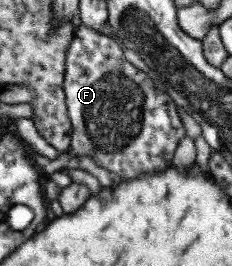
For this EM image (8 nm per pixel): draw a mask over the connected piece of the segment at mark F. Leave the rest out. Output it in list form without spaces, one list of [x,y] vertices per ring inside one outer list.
[[[83,23],[73,29],[73,38],[66,50],[64,93],[68,117],[72,124],[71,150],[79,156],[89,156],[99,166],[121,178],[137,178],[147,172],[159,172],[172,165],[179,141],[186,135],[177,113],[176,102],[157,89],[147,73],[127,61],[115,39],[98,33]]]

